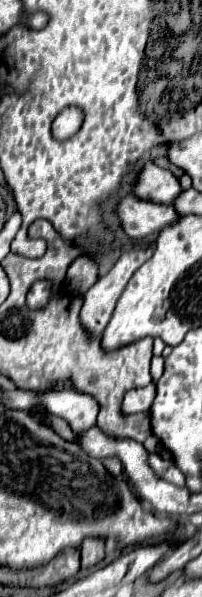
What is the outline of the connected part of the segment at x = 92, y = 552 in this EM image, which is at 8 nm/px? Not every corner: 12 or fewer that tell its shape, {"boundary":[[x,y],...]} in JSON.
{"boundary":[[85,538],[81,568],[89,570],[105,556],[103,538]]}

